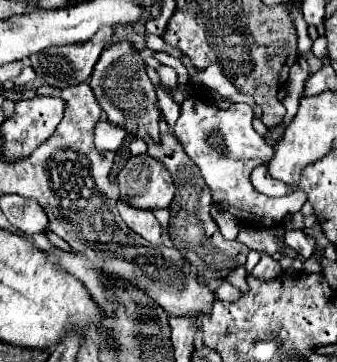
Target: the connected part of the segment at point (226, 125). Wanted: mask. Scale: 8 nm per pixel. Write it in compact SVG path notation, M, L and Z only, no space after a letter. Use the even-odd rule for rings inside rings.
M187 98L181 104L181 116L175 124L173 134L183 144L189 158L197 164L205 184L211 188L213 202L219 204L225 212L229 212L233 218L237 218L243 226L257 226L257 228L273 228L279 226L285 218L297 214L301 206L307 202L307 194L301 189L296 189L281 198L269 198L259 194L249 180L249 174L255 166L265 164L273 158L275 148L265 142L263 136L259 136L253 130L253 110L247 104L233 104L229 110L219 110L213 104L205 104L197 98ZM219 130L225 138L225 144L229 148L229 154L219 154L215 148L207 144L207 134Z

